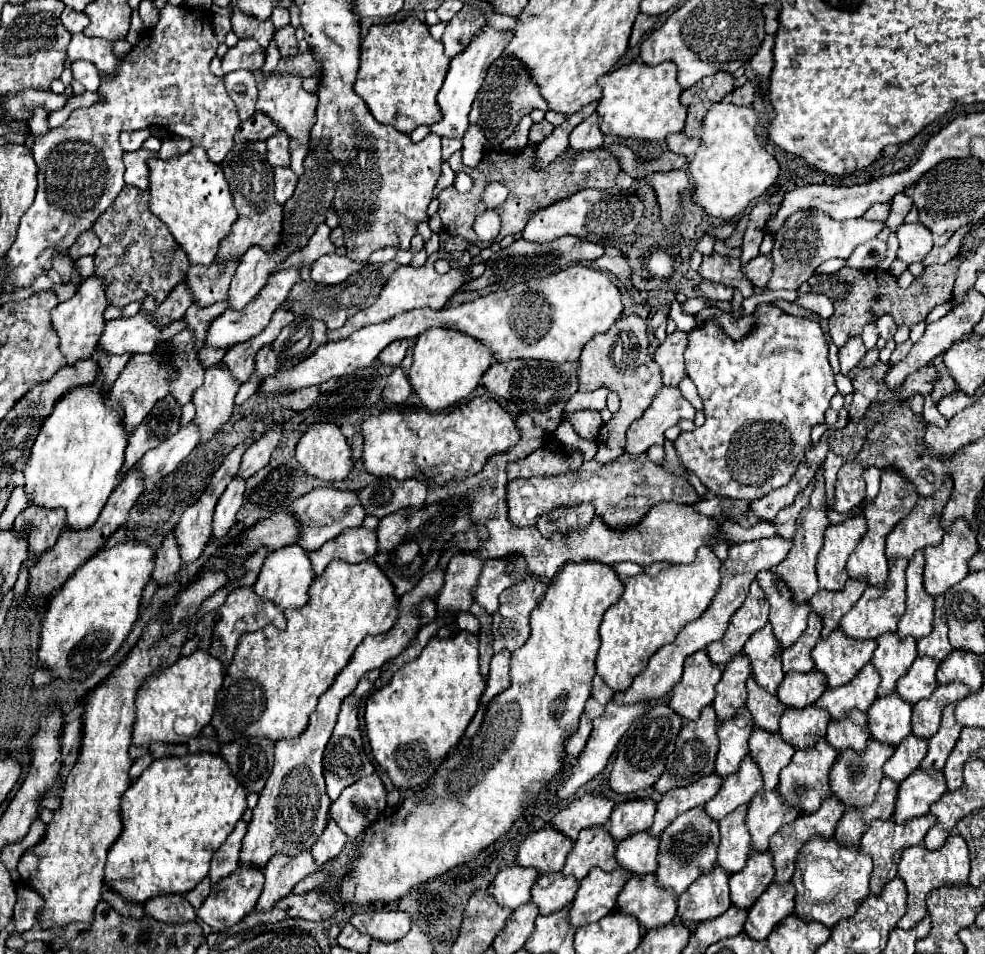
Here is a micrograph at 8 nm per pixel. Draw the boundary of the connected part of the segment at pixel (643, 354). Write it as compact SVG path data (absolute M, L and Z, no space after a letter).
M638 316L620 318L614 322L614 326L608 332L598 334L594 340L590 340L580 356L578 382L580 382L580 392L592 392L596 388L610 386L610 390L616 392L620 398L620 410L614 414L610 422L604 424L602 436L598 436L596 460L602 464L612 462L614 458L624 454L628 426L644 414L658 388L662 388L660 368L654 362L654 358L648 354L646 322Z

